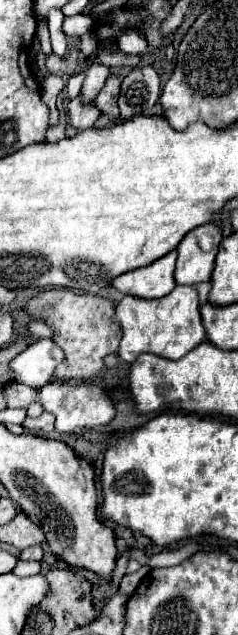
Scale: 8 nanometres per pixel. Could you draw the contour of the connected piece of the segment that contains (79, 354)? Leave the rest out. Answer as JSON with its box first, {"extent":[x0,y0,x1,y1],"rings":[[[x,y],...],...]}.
{"extent":[24,289,118,381],"rings":[[[46,289],[46,291],[40,291],[38,295],[30,297],[24,305],[24,311],[34,319],[34,321],[42,321],[46,323],[52,331],[54,331],[54,337],[52,341],[64,351],[66,359],[54,369],[54,375],[52,375],[52,381],[60,379],[60,381],[72,381],[72,379],[78,379],[78,381],[92,381],[92,379],[98,379],[100,375],[106,373],[106,365],[104,365],[104,357],[110,355],[110,353],[116,353],[118,349],[118,325],[112,323],[112,311],[114,311],[114,303],[106,297],[100,297],[100,295],[76,295],[72,291],[56,291],[56,289]]]}

